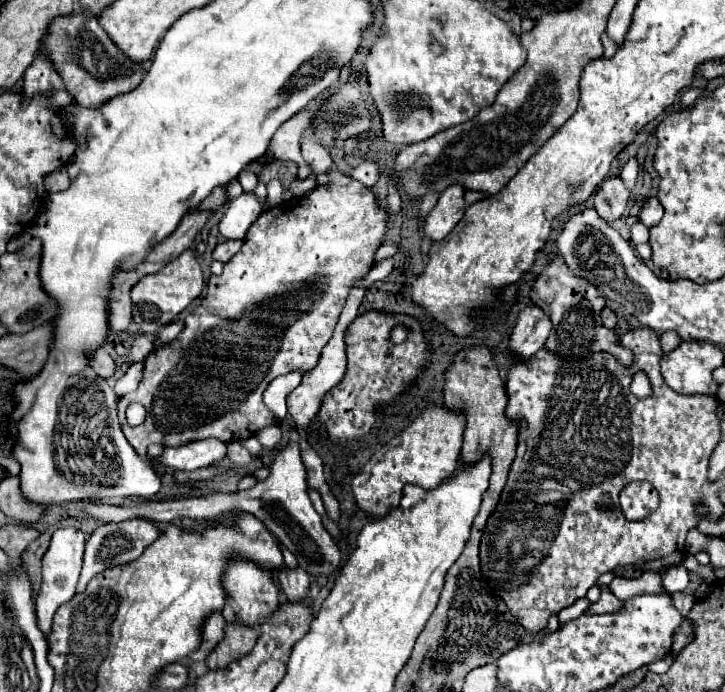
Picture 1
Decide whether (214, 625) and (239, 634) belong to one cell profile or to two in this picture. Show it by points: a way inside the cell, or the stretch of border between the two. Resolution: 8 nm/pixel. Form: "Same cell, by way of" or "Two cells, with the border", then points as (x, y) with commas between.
Two cells, with the border (205, 661), (206, 657), (214, 650), (214, 647), (223, 639), (223, 632), (227, 622)

